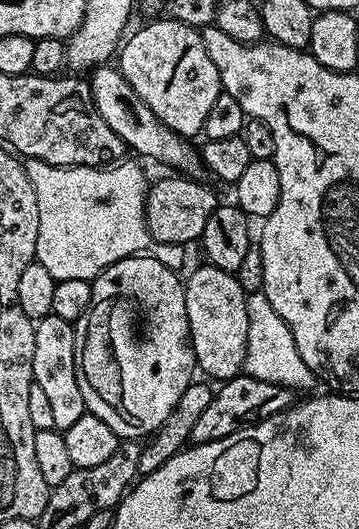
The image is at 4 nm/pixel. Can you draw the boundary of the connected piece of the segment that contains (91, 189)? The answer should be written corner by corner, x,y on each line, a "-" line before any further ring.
36,158
23,162
25,172
37,192
39,227
37,228
37,248
35,261
49,271
56,282
61,280
85,280
91,282
103,270
117,264
123,258
146,256
161,260
165,268
182,271
184,247
159,242
147,227
147,192
149,178
143,175
138,161
124,160
110,168
101,166
54,166

